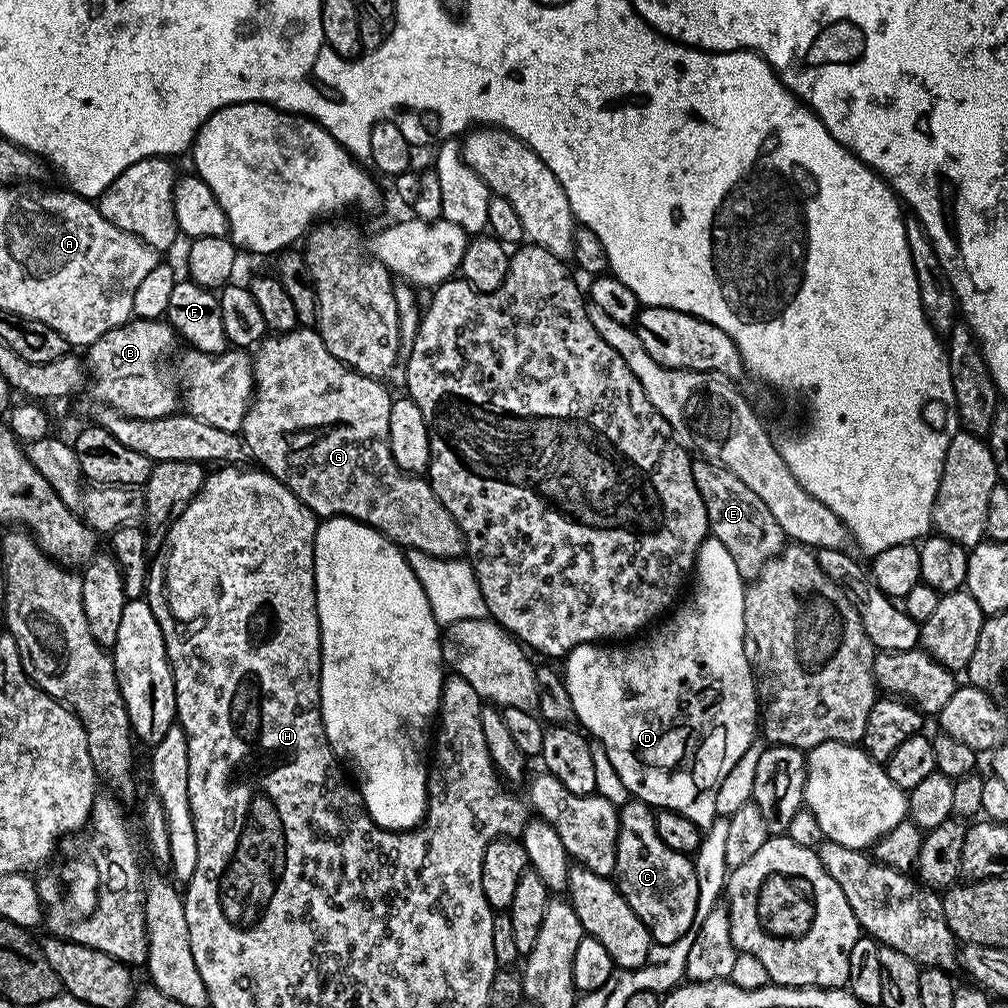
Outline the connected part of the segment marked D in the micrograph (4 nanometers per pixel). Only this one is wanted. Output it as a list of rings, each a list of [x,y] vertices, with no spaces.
[[[710,534],[702,542],[702,546],[696,555],[694,583],[691,585],[691,588],[692,597],[688,601],[685,599],[663,621],[665,624],[661,628],[653,627],[647,633],[649,636],[641,644],[632,644],[629,648],[616,648],[620,646],[613,646],[608,642],[574,646],[574,650],[570,650],[568,655],[563,657],[562,664],[564,664],[564,669],[562,668],[562,675],[566,690],[570,694],[570,702],[574,706],[574,714],[576,715],[579,727],[591,739],[600,740],[602,746],[606,748],[610,764],[617,772],[618,778],[622,780],[622,784],[628,793],[653,809],[669,808],[670,810],[674,810],[686,818],[690,818],[690,822],[697,824],[701,830],[707,830],[717,817],[718,786],[722,786],[726,774],[730,774],[730,770],[734,770],[738,758],[742,758],[742,754],[746,754],[746,750],[750,750],[750,746],[757,743],[758,693],[756,690],[753,661],[748,660],[746,654],[743,653],[743,642],[746,635],[744,631],[744,593],[746,591],[746,582],[742,578],[742,574],[738,574],[738,565],[735,564],[734,558],[730,558],[730,550],[726,550],[726,546],[722,546],[722,542],[718,542],[718,538],[714,538]]]

